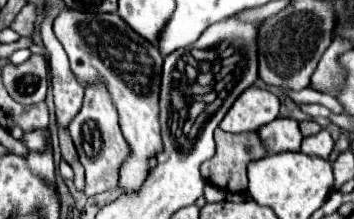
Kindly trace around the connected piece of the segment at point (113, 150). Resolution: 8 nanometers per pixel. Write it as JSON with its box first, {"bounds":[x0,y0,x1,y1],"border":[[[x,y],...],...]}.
{"bounds":[68,82,130,196],"border":[[[100,82],[88,84],[86,86],[86,96],[84,96],[84,106],[76,114],[76,118],[68,126],[70,136],[74,140],[74,146],[78,150],[80,162],[86,170],[86,196],[94,196],[106,190],[114,190],[118,182],[118,168],[122,160],[128,156],[130,148],[120,132],[118,124],[118,112],[114,108],[114,102],[110,100],[110,92],[106,92],[106,86]]]}

